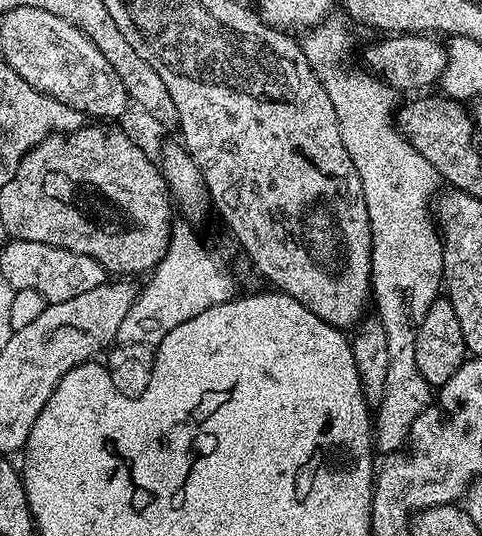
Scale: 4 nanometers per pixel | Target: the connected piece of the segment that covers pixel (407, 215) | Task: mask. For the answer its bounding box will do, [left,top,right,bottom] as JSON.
[301,19,443,450]

